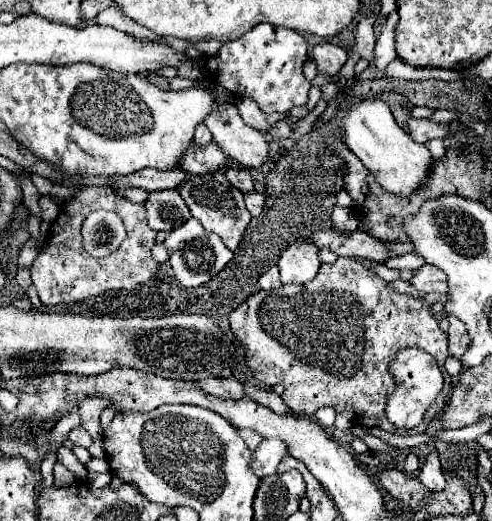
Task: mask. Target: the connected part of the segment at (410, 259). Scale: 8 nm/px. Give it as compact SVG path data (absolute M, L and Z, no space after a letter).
M407 253L407 255L403 255L403 257L389 259L385 265L387 265L389 269L397 269L397 271L401 271L401 269L417 271L423 263L425 263L425 259L423 259L423 257L419 257L419 255L415 255L415 253Z

